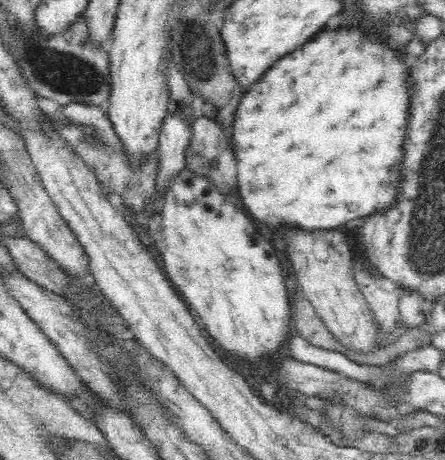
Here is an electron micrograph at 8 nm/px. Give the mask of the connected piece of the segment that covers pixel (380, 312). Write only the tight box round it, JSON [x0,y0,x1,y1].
[355,267,410,329]

